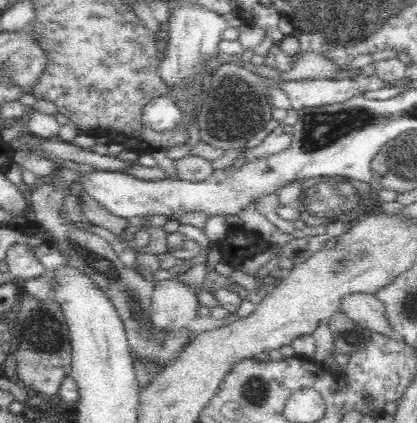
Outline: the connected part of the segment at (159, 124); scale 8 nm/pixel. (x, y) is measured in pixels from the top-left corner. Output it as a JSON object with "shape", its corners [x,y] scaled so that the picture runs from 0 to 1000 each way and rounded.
{"shape":[[[408,225],[365,234],[338,270],[341,293],[374,312],[417,307],[432,279],[436,279],[436,258],[427,253],[427,243],[408,234]]]}

